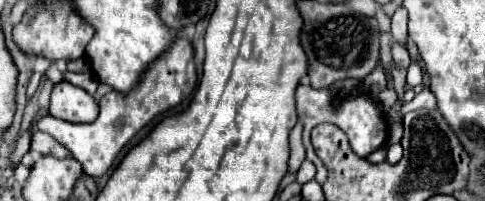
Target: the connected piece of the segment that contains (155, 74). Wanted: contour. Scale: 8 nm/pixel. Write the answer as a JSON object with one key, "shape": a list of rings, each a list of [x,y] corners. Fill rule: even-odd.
{"shape":[[[175,37],[171,49],[165,51],[149,69],[145,69],[145,77],[141,77],[141,85],[133,89],[133,93],[117,93],[111,91],[99,101],[99,117],[93,123],[71,123],[61,121],[51,115],[37,119],[37,129],[55,137],[71,155],[83,165],[83,171],[91,177],[101,177],[113,165],[117,153],[127,145],[127,141],[139,133],[155,115],[179,105],[185,97],[189,97],[197,83],[197,69],[193,61],[193,45],[183,37]]]}

